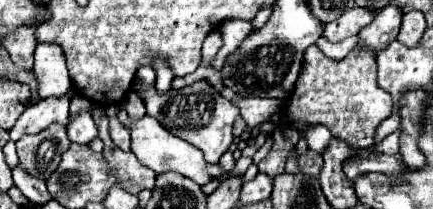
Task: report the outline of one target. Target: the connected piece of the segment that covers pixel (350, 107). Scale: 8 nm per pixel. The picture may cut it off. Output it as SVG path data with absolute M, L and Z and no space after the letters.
M317 46L305 52L303 68L297 78L295 90L285 102L285 114L295 128L323 124L335 138L345 140L353 148L373 146L375 128L389 118L393 108L391 96L377 84L375 54L371 50L353 48L341 62L327 58Z

